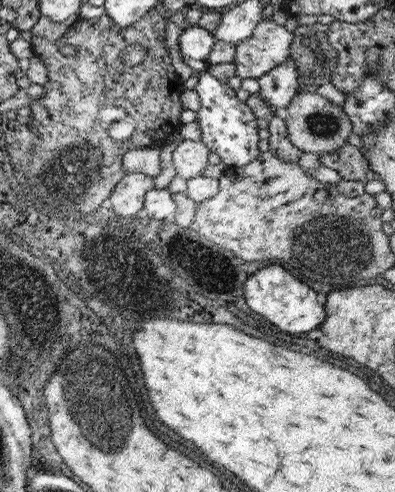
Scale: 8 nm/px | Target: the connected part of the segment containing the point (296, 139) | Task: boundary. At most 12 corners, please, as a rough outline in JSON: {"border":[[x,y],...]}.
{"border":[[311,89],[282,114],[289,142],[306,153],[349,141],[341,107]]}

